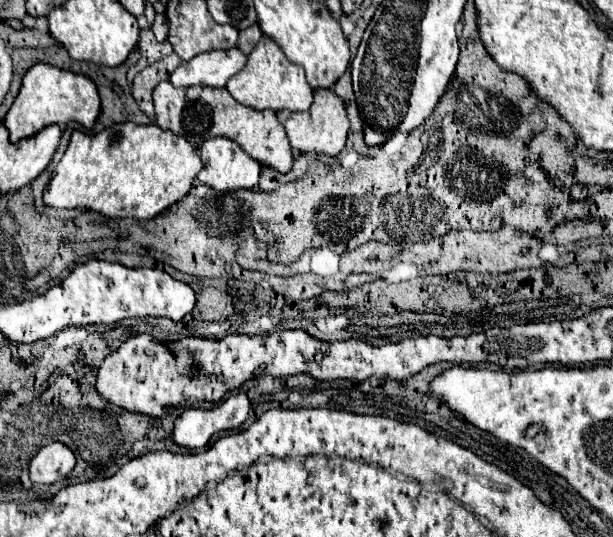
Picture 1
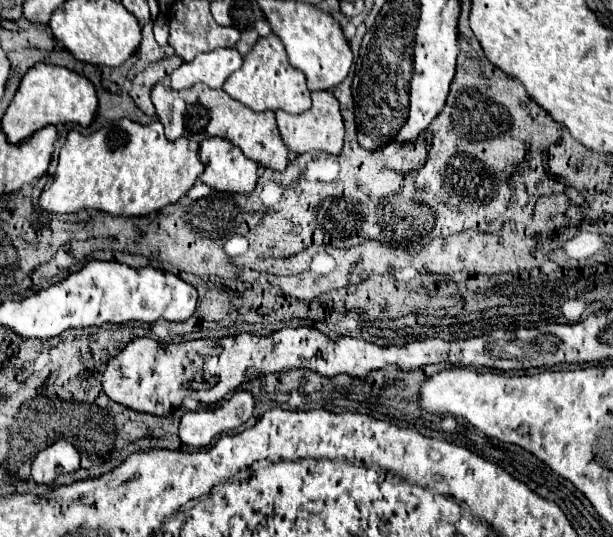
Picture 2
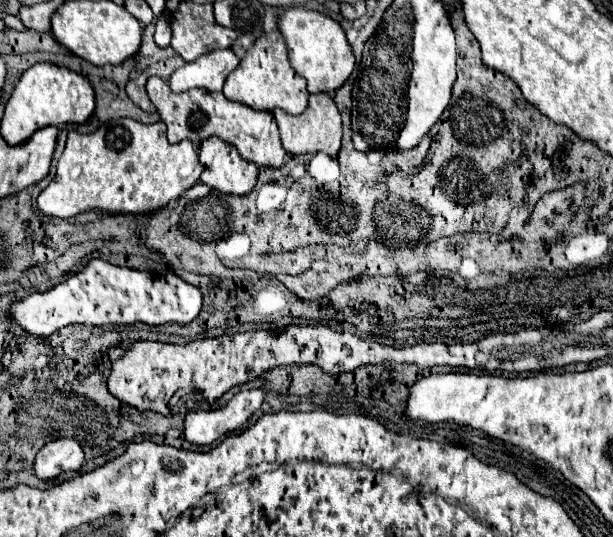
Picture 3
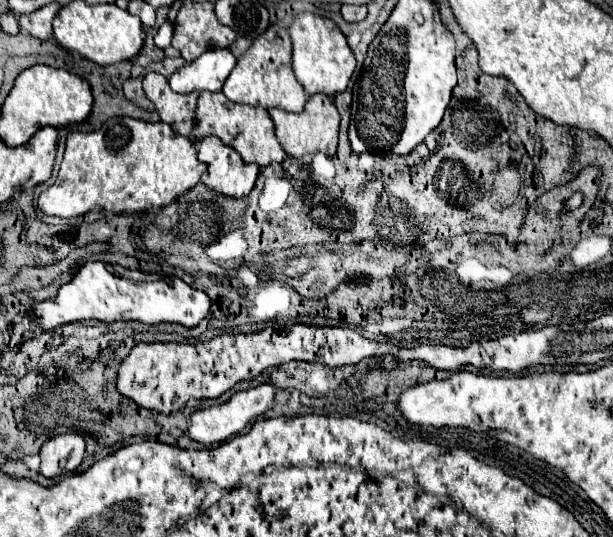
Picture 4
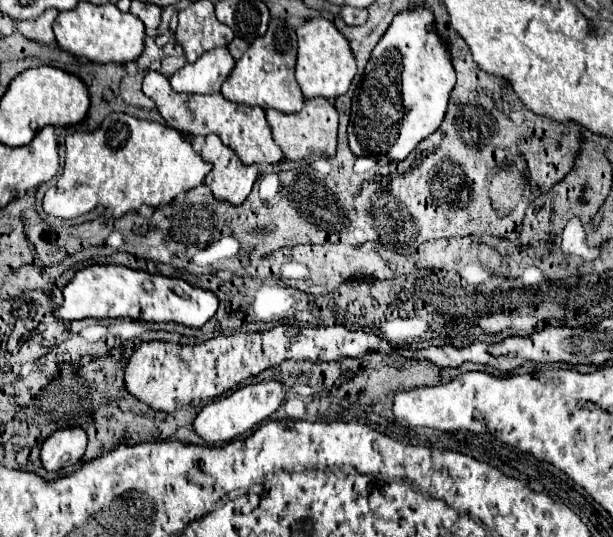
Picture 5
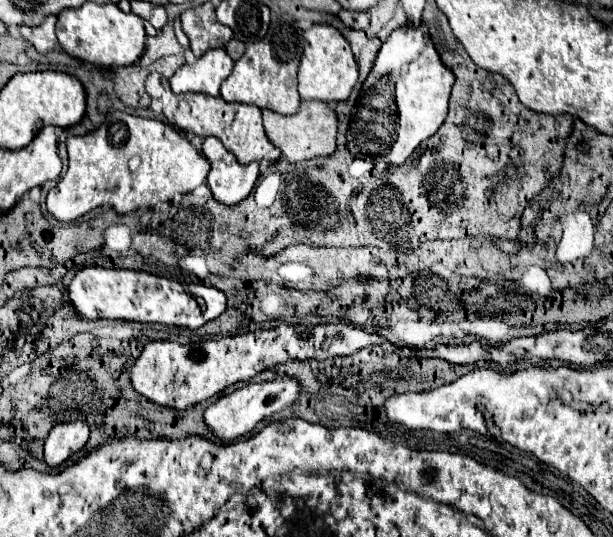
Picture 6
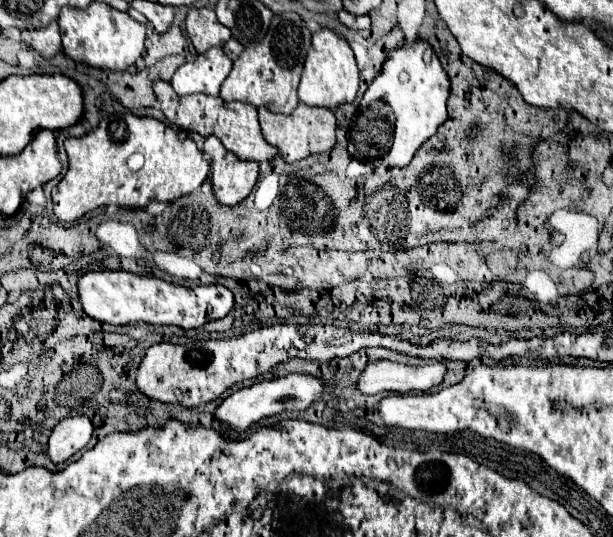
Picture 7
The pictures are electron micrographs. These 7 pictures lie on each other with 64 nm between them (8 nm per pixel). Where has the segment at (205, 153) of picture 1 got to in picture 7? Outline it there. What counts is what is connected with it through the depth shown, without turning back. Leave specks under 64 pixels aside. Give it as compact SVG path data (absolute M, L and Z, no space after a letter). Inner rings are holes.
M216 136L206 138L204 154L212 158L212 188L218 202L226 206L242 202L258 180L258 162L242 162Z

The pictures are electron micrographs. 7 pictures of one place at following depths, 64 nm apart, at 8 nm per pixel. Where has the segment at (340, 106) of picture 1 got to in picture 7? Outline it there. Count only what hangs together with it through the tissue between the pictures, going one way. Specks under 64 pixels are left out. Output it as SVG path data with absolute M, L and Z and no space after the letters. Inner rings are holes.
M300 102L296 106L296 110L288 116L274 114L266 108L258 108L258 118L260 118L260 128L262 128L264 140L278 148L284 162L296 162L296 160L302 160L310 154L326 152L336 144L336 132L334 132L336 118L334 118L334 112L328 108L306 106Z

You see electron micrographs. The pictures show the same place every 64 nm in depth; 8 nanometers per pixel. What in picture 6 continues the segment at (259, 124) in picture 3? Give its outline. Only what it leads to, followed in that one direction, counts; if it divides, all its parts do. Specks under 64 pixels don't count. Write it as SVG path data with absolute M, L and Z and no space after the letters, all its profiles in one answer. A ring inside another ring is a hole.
M152 74L146 80L146 92L152 98L158 98L162 102L162 112L168 118L168 122L180 130L194 132L198 136L216 136L222 140L222 144L240 160L240 164L248 162L276 162L280 158L280 150L266 138L262 128L262 116L258 106L250 104L238 104L238 102L226 102L220 96L206 96L206 94L174 94L170 90L170 84L160 74Z

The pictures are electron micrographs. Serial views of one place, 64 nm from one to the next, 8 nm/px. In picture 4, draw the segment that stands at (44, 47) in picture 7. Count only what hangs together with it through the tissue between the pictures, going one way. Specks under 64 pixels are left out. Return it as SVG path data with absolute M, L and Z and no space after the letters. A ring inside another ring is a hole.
M48 4L38 12L18 16L18 26L22 32L28 32L40 40L48 40L52 38L52 20L58 14L58 10L60 10L60 4Z

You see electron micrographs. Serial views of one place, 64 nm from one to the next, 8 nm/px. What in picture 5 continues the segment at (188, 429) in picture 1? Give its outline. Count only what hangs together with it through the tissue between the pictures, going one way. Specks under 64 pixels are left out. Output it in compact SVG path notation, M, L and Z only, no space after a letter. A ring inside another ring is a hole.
M278 380L270 382L260 382L260 384L250 384L244 388L238 388L226 398L220 398L200 410L200 414L194 420L194 430L206 440L206 442L230 442L236 436L236 432L248 432L256 424L268 420L278 406L284 402L286 396L286 386Z

